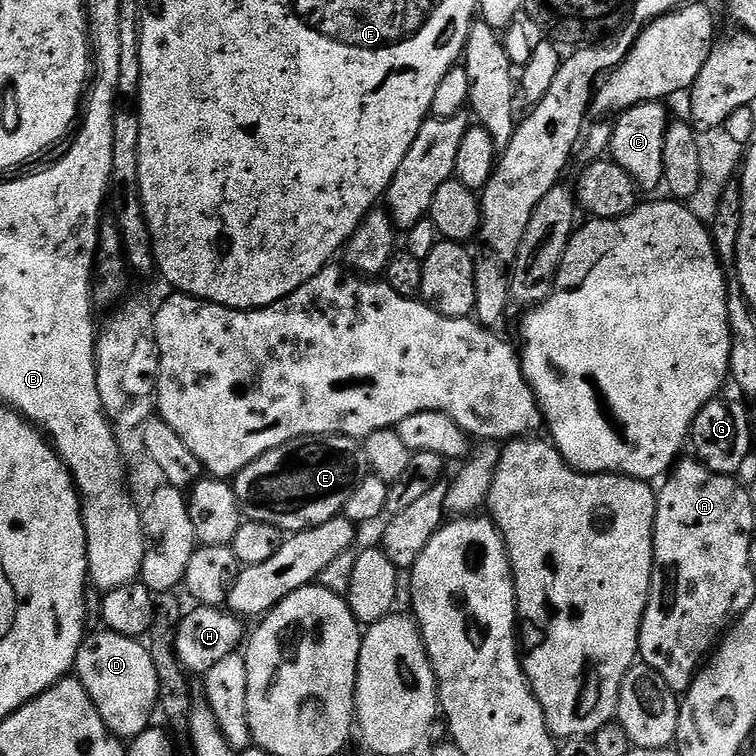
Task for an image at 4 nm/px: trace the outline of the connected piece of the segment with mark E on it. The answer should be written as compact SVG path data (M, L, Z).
M302 436L291 440L266 454L262 454L250 466L246 466L231 481L238 498L244 520L266 522L279 532L291 534L330 522L343 513L346 498L354 494L358 482L366 475L364 450L359 439L350 436Z

